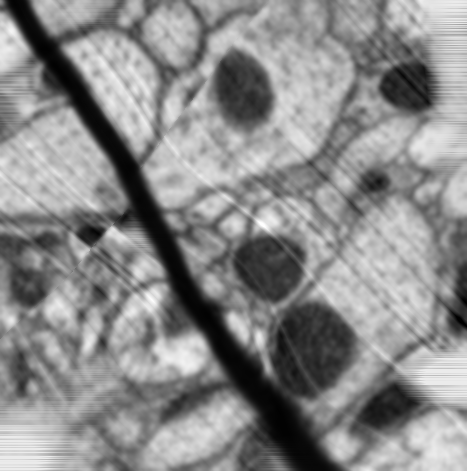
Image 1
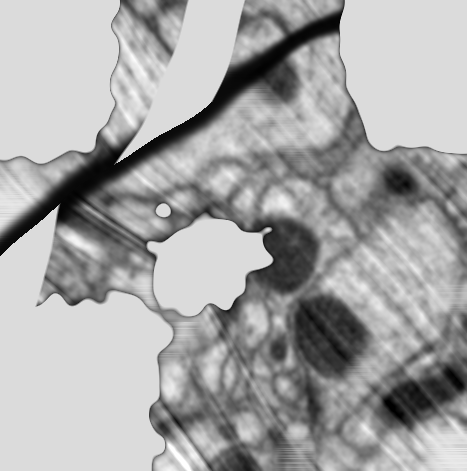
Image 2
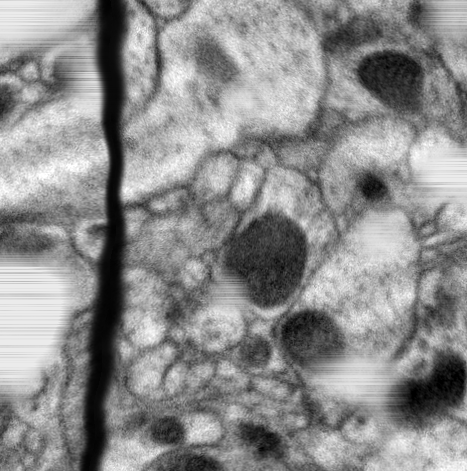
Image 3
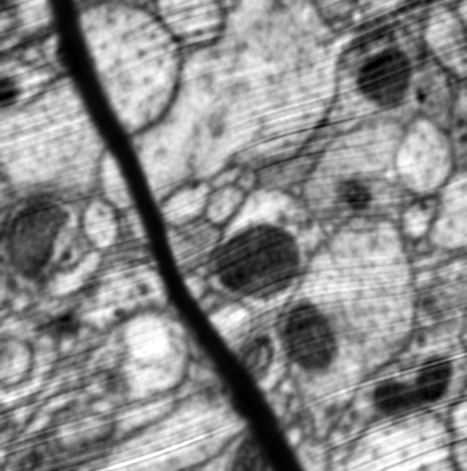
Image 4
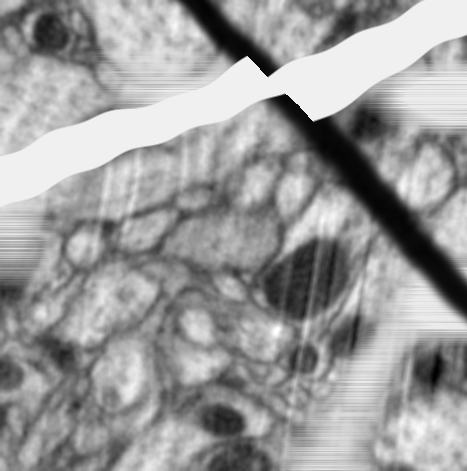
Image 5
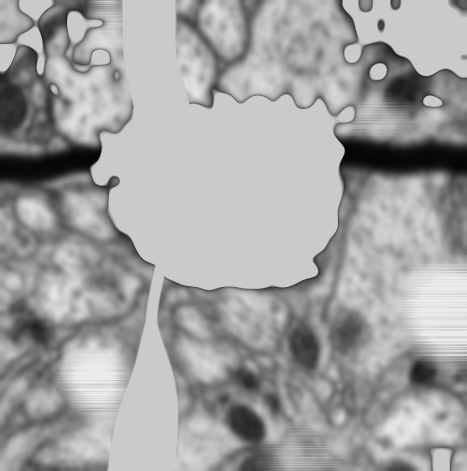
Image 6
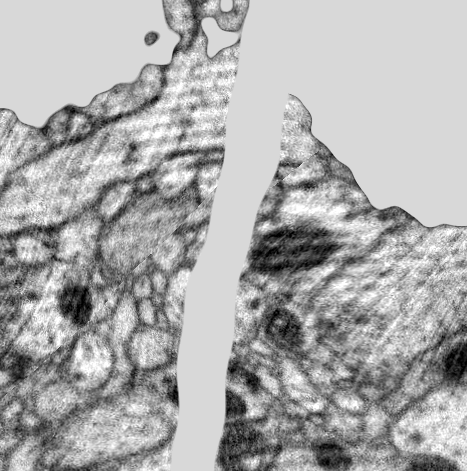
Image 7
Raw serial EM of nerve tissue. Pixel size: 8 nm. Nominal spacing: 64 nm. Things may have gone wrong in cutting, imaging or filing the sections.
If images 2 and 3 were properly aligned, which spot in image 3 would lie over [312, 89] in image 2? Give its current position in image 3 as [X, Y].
[260, 76]

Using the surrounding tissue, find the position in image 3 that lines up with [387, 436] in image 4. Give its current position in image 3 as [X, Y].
[409, 441]

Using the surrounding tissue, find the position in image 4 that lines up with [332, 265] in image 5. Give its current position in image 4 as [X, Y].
[277, 246]

